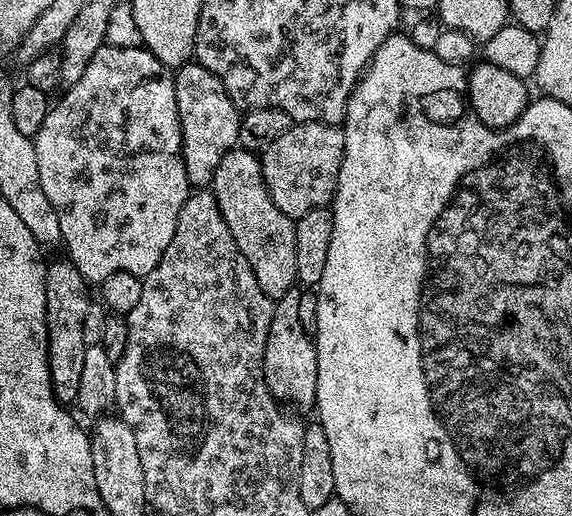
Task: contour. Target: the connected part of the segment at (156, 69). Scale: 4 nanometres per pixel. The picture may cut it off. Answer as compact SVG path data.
M102 45L95 55L91 55L91 63L87 63L87 71L79 78L79 83L68 86L61 98L56 98L50 108L47 119L43 119L43 127L39 127L33 138L35 160L39 167L39 183L43 186L51 207L55 207L55 215L59 215L59 231L63 249L66 249L68 260L85 277L86 282L100 283L107 275L115 275L115 271L127 271L131 275L144 278L163 259L163 251L171 243L171 235L175 235L175 223L179 219L179 211L187 203L191 186L187 179L187 167L183 167L183 151L181 150L181 128L179 127L179 107L175 103L174 74L155 55L151 55L144 47L115 47Z

